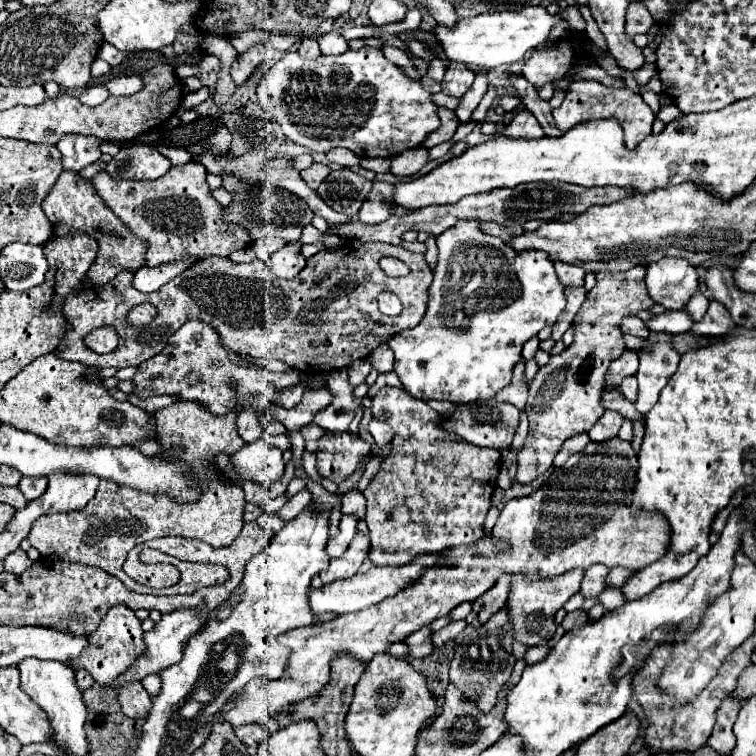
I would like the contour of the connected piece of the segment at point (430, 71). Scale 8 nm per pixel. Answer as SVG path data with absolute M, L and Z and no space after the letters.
M434 56L430 66L427 69L427 75L436 81L442 81L445 75L445 67L441 59L437 56Z

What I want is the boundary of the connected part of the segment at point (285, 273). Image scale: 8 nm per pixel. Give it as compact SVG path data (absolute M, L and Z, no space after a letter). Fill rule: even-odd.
M288 242L284 248L272 254L268 262L272 272L280 278L294 278L306 266L306 258L302 256L300 248L302 248L300 242Z

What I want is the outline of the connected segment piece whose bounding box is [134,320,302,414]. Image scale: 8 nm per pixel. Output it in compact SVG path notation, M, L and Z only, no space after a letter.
M190 320L170 336L164 352L140 364L140 370L134 376L134 394L142 400L156 394L178 394L182 400L198 400L206 404L214 414L238 408L238 398L244 394L256 394L258 400L252 404L252 408L264 412L276 404L274 392L278 388L294 386L300 382L300 378L302 372L296 372L296 376L286 376L286 372L270 372L250 366L246 358L220 346L216 332L208 324Z

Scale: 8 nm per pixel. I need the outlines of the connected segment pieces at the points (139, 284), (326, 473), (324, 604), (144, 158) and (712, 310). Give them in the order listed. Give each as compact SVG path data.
M182 258L176 262L168 262L156 268L150 266L142 266L136 274L134 274L134 286L140 292L156 292L160 286L168 284L174 276L178 276L180 272L184 272L186 268L198 264L202 258Z
M324 432L316 452L318 474L340 484L346 480L360 462L362 456L370 452L364 438L352 432Z
M424 554L424 556L414 558L410 564L402 568L370 568L368 572L358 572L352 578L336 580L322 588L310 588L308 604L310 604L312 616L318 618L322 614L348 614L348 612L358 612L358 610L364 610L366 606L378 604L380 600L394 596L400 588L412 584L412 580L418 580L422 568L430 568L432 564L436 564L436 558L438 558L436 554Z
M124 146L106 172L116 180L156 180L170 170L170 160L152 146Z
M710 300L710 306L708 306L704 318L700 322L694 322L692 330L698 336L722 336L722 334L730 332L734 326L736 324L728 316L728 310L720 302Z

